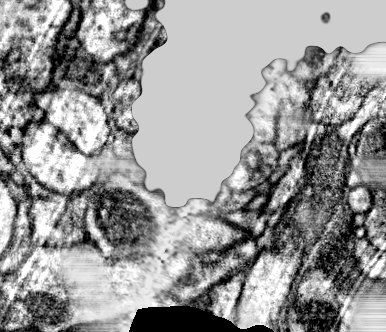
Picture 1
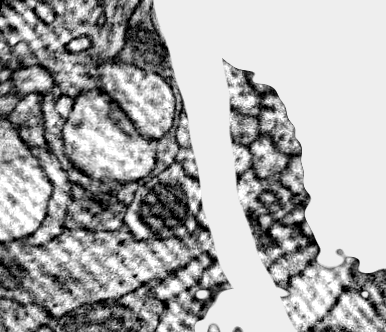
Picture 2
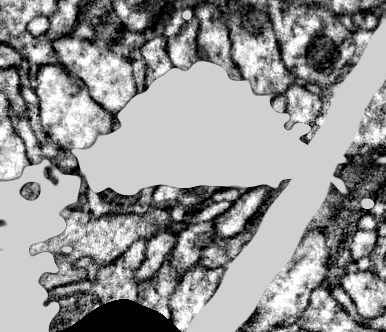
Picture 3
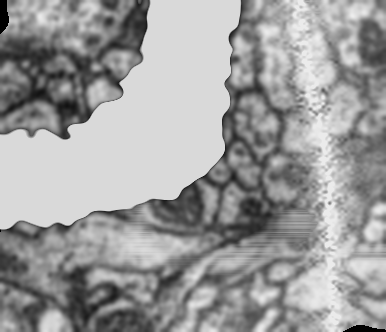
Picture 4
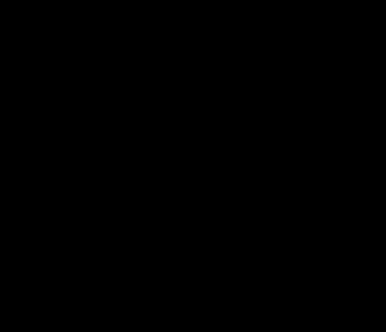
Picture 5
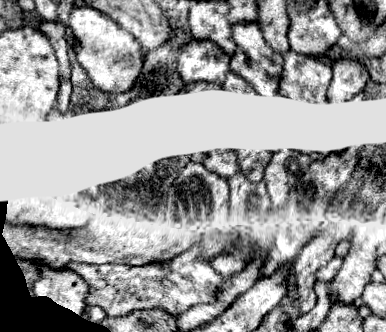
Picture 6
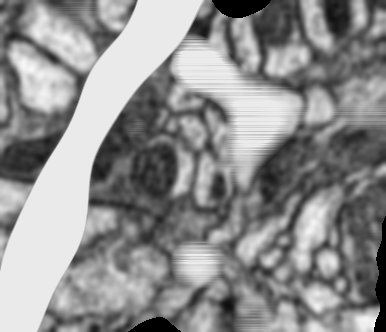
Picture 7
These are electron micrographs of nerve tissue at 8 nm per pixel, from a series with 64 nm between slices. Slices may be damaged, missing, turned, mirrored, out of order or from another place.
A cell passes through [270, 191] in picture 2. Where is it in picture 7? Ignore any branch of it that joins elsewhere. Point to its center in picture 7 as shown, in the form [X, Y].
[211, 186]

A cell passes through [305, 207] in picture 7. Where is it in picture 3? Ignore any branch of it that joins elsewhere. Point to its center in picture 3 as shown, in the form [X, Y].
[281, 303]

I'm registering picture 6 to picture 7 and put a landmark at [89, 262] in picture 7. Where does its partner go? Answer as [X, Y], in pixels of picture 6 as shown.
[149, 268]

